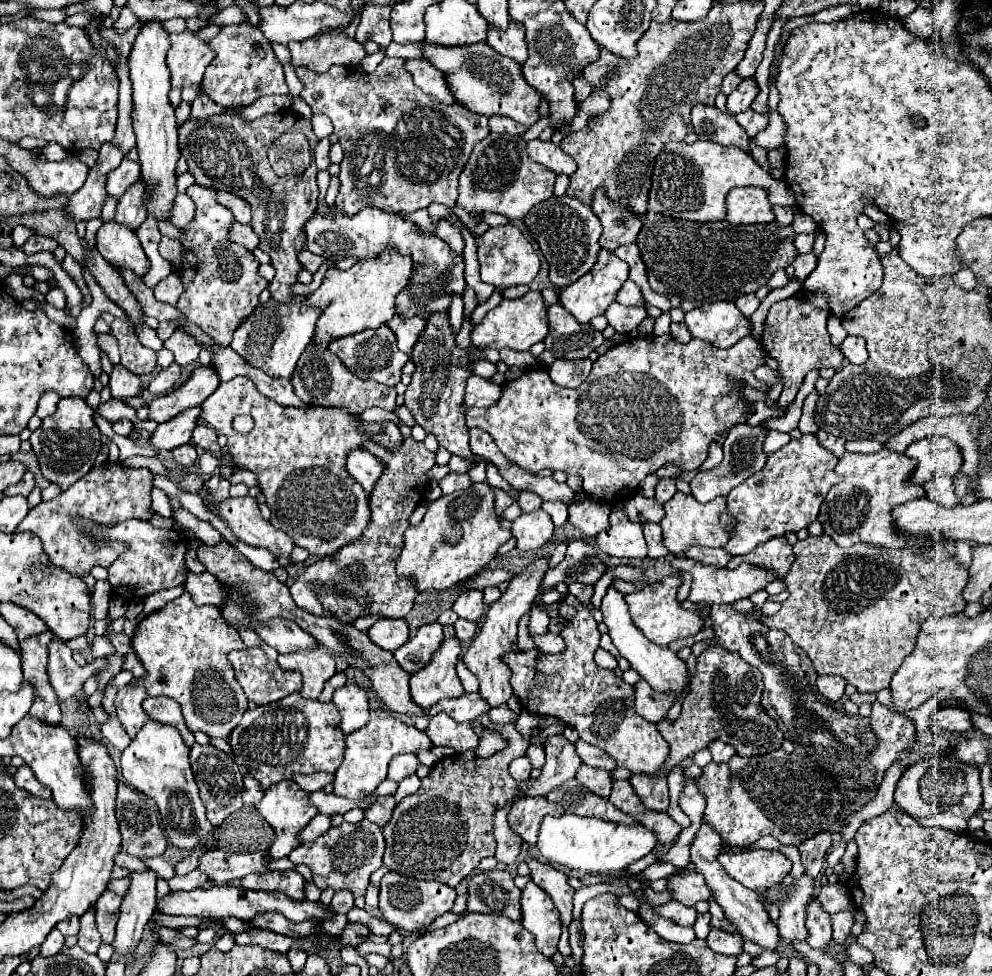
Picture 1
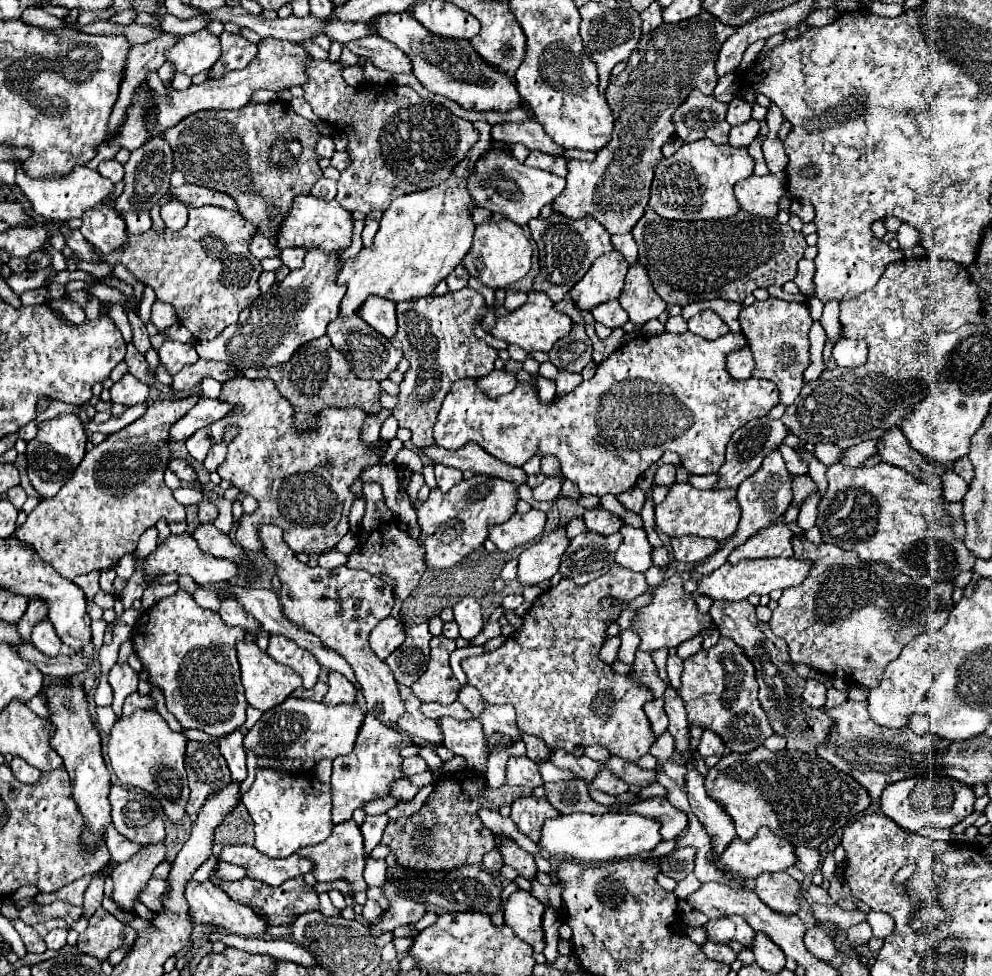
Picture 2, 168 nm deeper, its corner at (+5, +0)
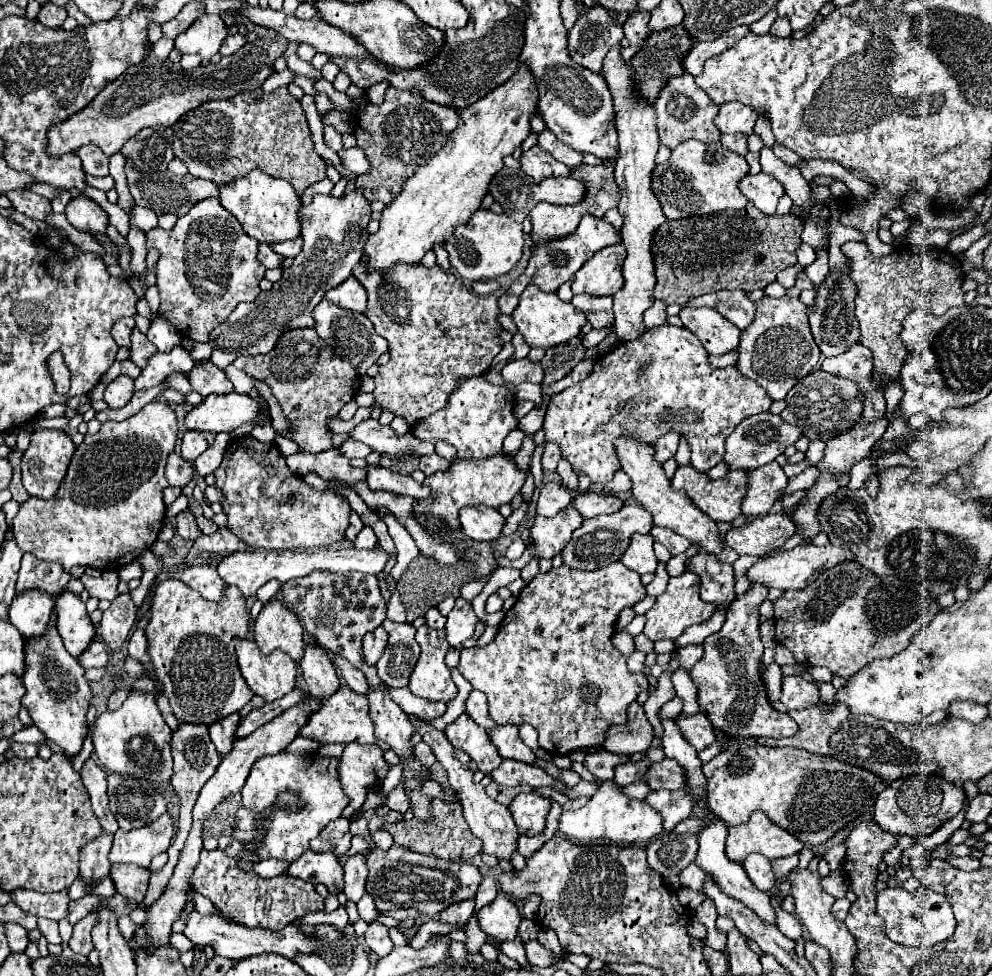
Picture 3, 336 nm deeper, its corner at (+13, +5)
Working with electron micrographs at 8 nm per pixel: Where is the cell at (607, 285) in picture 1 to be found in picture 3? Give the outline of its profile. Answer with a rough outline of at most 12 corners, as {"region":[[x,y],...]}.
{"region":[[621,243],[597,251],[571,283],[575,295],[623,287]]}

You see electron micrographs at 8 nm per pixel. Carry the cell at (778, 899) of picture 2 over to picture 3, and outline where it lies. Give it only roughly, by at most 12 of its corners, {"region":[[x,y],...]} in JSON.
{"region":[[761,853],[743,861],[753,885],[769,893],[777,877]]}

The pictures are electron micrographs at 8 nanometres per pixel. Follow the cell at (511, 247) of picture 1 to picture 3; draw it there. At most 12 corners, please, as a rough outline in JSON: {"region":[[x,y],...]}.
{"region":[[479,209],[445,243],[465,281],[509,273],[521,223]]}

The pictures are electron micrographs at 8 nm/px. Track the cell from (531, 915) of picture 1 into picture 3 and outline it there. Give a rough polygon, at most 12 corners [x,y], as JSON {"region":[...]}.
{"region":[[501,891],[479,911],[481,929],[513,941],[519,907]]}

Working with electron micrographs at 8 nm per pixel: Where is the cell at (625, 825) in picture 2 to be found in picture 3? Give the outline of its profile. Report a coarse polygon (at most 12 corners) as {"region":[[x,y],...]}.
{"region":[[605,781],[589,803],[563,811],[559,831],[579,845],[639,845],[661,815]]}

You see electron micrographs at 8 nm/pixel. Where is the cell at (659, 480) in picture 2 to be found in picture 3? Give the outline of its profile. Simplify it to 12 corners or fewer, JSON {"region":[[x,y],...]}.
{"region":[[667,433],[657,439],[655,461],[665,463],[679,447],[679,435]]}

